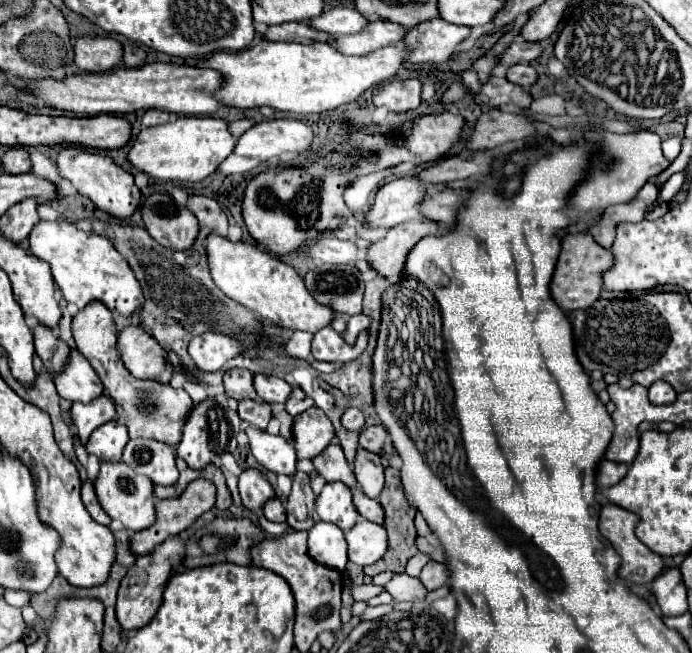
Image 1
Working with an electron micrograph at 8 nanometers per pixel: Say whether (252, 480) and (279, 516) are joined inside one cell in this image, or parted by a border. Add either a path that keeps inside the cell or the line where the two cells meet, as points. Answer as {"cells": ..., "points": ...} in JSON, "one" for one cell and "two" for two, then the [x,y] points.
{"cells":"two","points":[[261,512],[262,507],[269,500],[271,500],[271,498],[277,497]]}

